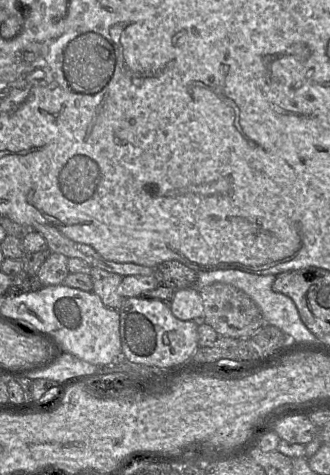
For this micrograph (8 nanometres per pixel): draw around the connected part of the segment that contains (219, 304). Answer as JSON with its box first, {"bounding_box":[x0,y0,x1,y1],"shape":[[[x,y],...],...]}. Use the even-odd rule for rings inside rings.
{"bounding_box":[200,283,268,339],"shape":[[[213,283],[200,289],[203,302],[202,321],[210,325],[221,337],[251,339],[268,325],[257,304],[242,290],[225,283]]]}

